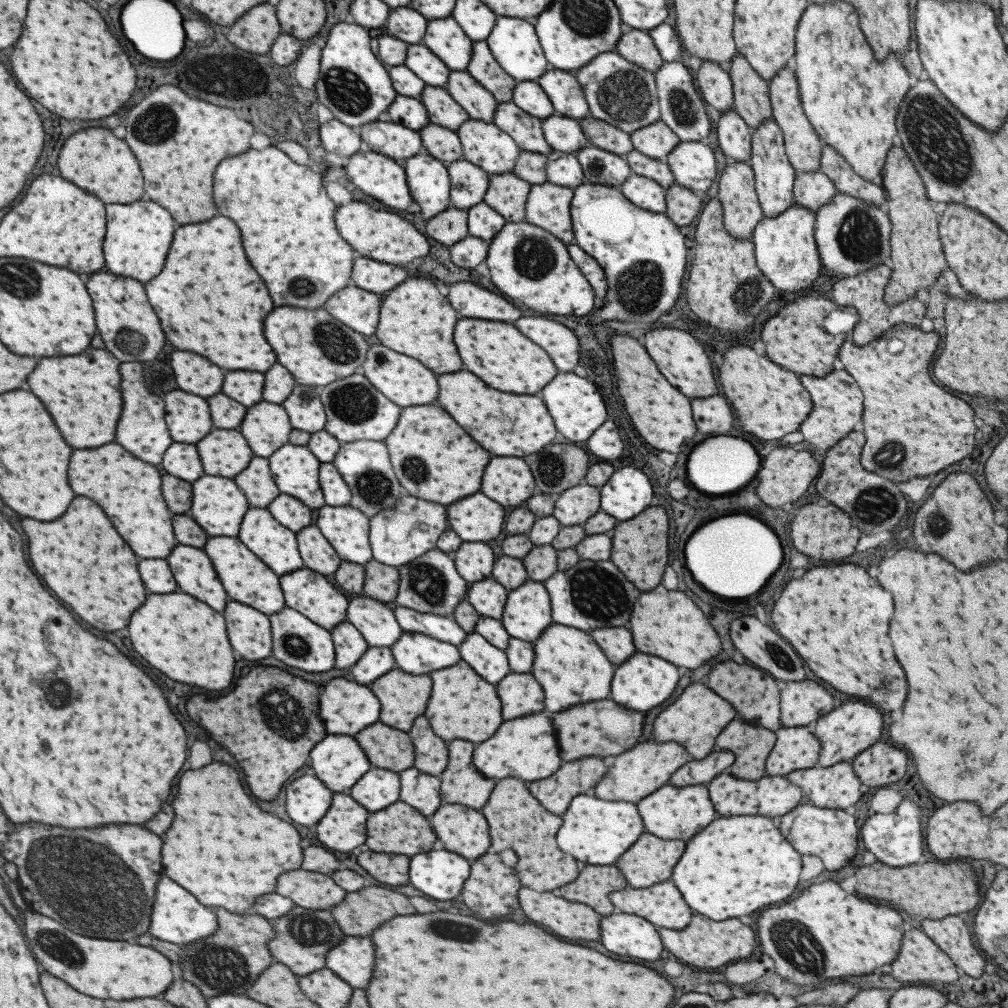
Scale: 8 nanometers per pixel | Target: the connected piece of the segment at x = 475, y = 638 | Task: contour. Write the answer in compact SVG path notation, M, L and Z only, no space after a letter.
M474 631L459 644L459 654L489 684L497 684L510 672L505 653Z

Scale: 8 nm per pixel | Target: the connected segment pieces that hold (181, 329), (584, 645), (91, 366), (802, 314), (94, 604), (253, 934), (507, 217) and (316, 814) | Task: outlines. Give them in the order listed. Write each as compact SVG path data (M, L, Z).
M215 216L207 222L177 228L163 270L143 286L147 300L165 332L165 338L178 350L189 350L205 356L209 362L225 370L265 372L275 364L275 354L263 338L263 318L273 310L273 304L261 278L245 260L239 230L229 218Z
M552 622L532 642L532 647L534 659L530 673L543 688L545 710L561 712L581 702L607 698L613 666L607 662L589 634Z
M87 348L71 358L41 358L27 376L27 388L53 416L63 440L71 448L95 448L113 440L121 412L119 362L105 348Z
M818 292L795 298L763 324L759 332L765 344L765 356L781 368L795 374L806 374L821 378L833 370L833 360L838 356L841 344L851 337L858 314L852 306L839 306L832 300L819 296Z
M75 496L61 518L53 522L23 518L23 530L29 540L29 562L55 596L97 630L113 632L127 626L131 612L145 600L145 588L137 574L137 556L117 536L95 502Z
M215 908L215 932L205 938L180 945L183 956L179 960L181 978L193 982L205 998L219 994L243 994L255 982L262 970L275 962L267 941L274 935L268 919L257 913L231 914Z
M512 172L489 175L488 184L482 201L500 214L506 223L523 221L523 204L526 203L529 184L513 176Z
M299 776L285 788L285 810L301 826L315 824L329 808L331 792L313 776Z

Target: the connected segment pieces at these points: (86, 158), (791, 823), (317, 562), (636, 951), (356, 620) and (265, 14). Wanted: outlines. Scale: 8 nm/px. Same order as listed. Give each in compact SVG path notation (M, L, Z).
M106 128L87 129L69 136L59 150L57 166L61 178L73 182L101 202L135 202L143 193L137 161L125 142L115 138Z
M797 805L783 817L779 818L779 832L781 836L803 856L817 856L823 863L824 870L839 870L850 862L856 854L857 849L857 826L853 824L853 816L845 814L839 809L825 809L813 805Z
M315 526L298 530L295 536L297 536L298 552L303 558L305 568L315 570L319 574L331 574L337 570L340 558L337 558L333 547L329 546L327 539Z
M613 912L601 917L603 948L617 956L629 956L653 962L663 950L656 927L634 914Z
M365 596L349 602L346 621L363 634L369 646L391 646L401 636L391 608Z
M259 4L251 8L247 14L243 14L241 18L237 18L229 26L225 38L241 50L247 50L253 54L265 54L279 32L281 30L275 20L273 6Z

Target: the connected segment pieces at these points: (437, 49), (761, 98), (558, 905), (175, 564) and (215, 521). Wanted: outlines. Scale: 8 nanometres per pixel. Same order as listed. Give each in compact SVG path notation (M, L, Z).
M453 18L427 21L420 44L426 46L450 71L465 70L472 53L472 40Z
M738 53L730 63L728 75L732 82L732 109L751 131L755 130L766 118L772 118L768 81L763 80Z
M521 888L519 908L529 920L549 928L563 938L597 940L599 936L599 916L589 910L589 906L565 902L551 892L535 892Z
M175 546L165 560L181 592L199 598L213 610L221 612L221 606L227 604L227 596L203 550L191 546Z
M201 476L193 482L189 514L209 536L237 536L245 510L247 510L247 502L231 480L217 476Z

